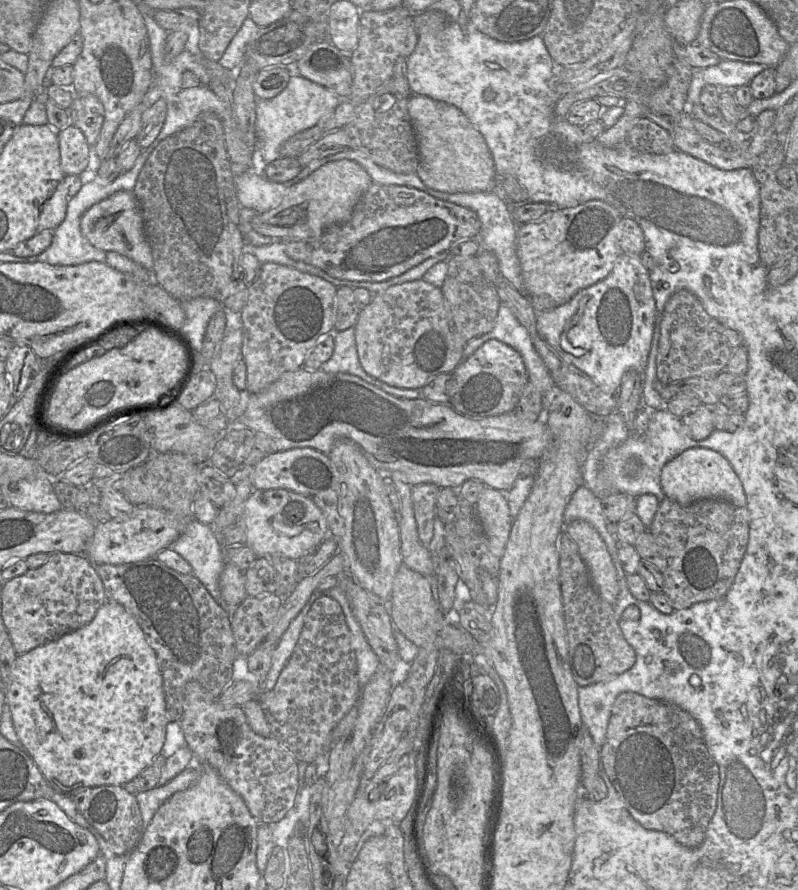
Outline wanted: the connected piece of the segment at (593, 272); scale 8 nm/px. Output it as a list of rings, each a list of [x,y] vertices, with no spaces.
[[[592,200],[576,207],[548,212],[538,220],[519,225],[516,242],[526,297],[530,300],[531,296],[548,296],[562,305],[579,291],[605,279],[622,255],[618,241],[622,219],[621,214],[608,203]]]

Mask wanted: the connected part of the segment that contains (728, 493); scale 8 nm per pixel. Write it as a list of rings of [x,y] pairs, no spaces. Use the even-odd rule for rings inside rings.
[[[690,447],[669,460],[661,470],[660,482],[665,496],[679,504],[718,498],[736,507],[748,502],[743,483],[731,463],[719,452],[706,447]]]

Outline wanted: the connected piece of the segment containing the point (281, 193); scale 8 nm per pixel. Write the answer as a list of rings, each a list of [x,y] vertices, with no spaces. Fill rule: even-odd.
[[[327,157],[312,161],[302,167],[295,178],[283,183],[266,179],[259,170],[235,171],[234,182],[240,206],[251,208],[257,214],[276,208],[294,184],[326,164],[326,159]]]

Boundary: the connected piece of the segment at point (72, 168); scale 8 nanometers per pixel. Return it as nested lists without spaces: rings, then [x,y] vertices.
[[[68,126],[58,133],[60,166],[65,175],[81,174],[89,162],[90,146],[82,131]]]

